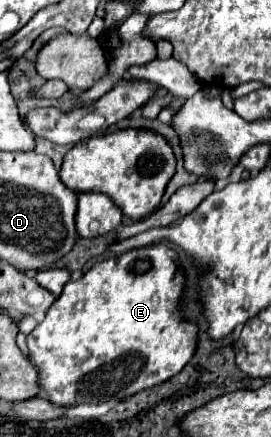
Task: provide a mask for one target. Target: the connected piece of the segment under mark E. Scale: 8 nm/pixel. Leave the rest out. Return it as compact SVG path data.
M158 243L158 245L150 245L150 247L140 247L140 249L132 249L132 251L126 251L118 257L112 257L112 259L106 259L106 261L100 261L96 263L82 279L78 281L68 281L60 293L60 297L52 303L52 307L46 311L46 317L42 323L36 325L36 329L26 337L26 345L28 345L28 351L30 351L30 361L34 363L36 371L38 371L38 395L46 397L48 401L52 401L52 405L62 405L62 407L74 407L74 405L80 405L80 403L88 403L88 405L98 405L106 399L112 399L112 397L132 397L144 389L150 389L150 387L156 387L164 381L168 381L170 377L178 375L182 371L182 367L192 359L194 355L194 349L196 349L196 325L192 323L186 323L178 311L178 301L182 297L182 287L184 287L184 273L182 273L182 267L178 263L178 255L176 251L172 251L170 247Z

